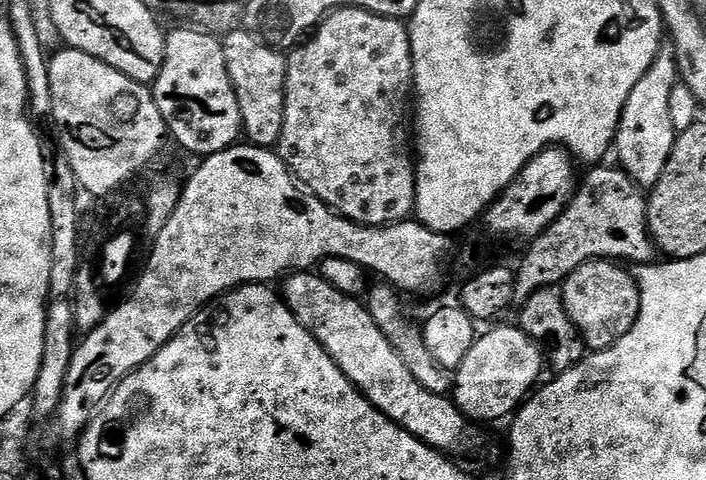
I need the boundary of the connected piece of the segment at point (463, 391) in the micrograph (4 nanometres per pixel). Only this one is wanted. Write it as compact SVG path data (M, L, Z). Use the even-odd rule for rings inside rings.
M504 324L477 335L466 358L454 369L451 399L469 421L500 420L511 417L537 387L536 379L546 372L540 345L519 326Z

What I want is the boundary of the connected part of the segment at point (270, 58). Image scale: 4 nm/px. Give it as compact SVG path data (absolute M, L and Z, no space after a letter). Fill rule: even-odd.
M237 30L223 37L226 70L238 98L238 110L244 123L242 132L247 143L258 148L275 149L280 143L284 121L284 87L288 62L283 51L264 44L249 32Z

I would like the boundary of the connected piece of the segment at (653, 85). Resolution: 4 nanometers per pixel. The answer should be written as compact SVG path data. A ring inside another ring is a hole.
M662 50L654 58L650 70L638 78L638 86L630 90L630 98L626 98L614 141L615 163L641 186L651 186L662 178L662 170L666 170L666 162L676 145L678 133L674 122L670 122L670 94L677 83L676 58L671 51Z

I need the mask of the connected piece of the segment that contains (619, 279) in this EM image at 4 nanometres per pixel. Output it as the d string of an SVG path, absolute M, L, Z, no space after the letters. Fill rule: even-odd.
M592 260L589 264L578 266L578 270L574 270L574 274L570 274L564 279L562 295L566 314L570 314L574 326L582 334L585 345L589 349L599 350L609 348L611 344L617 344L632 329L638 318L640 313L640 286L635 275L631 271L627 272L627 270L629 271L627 267L616 262Z

